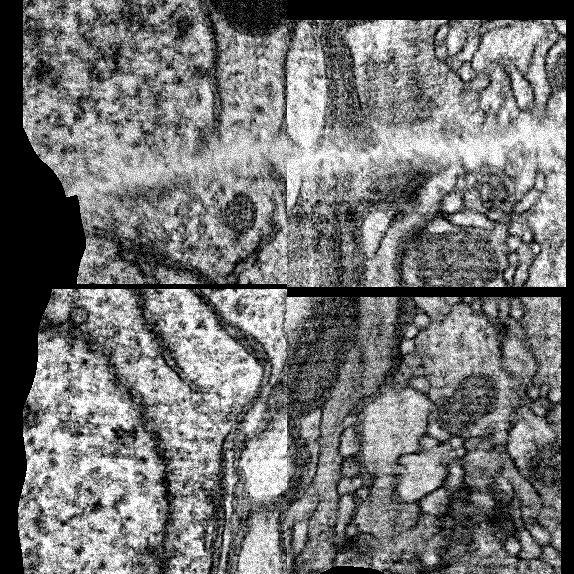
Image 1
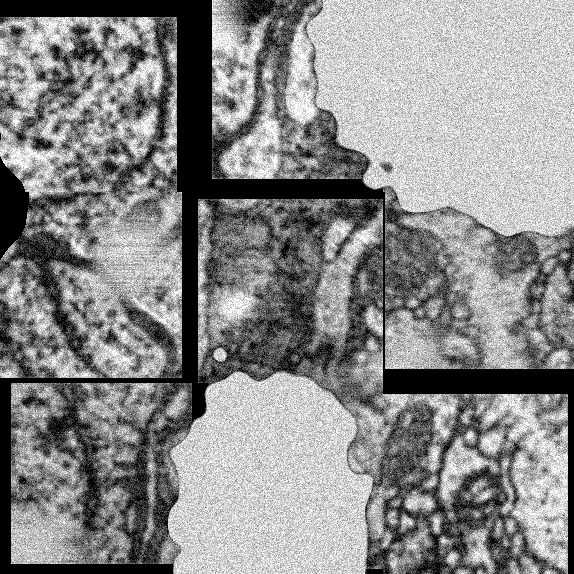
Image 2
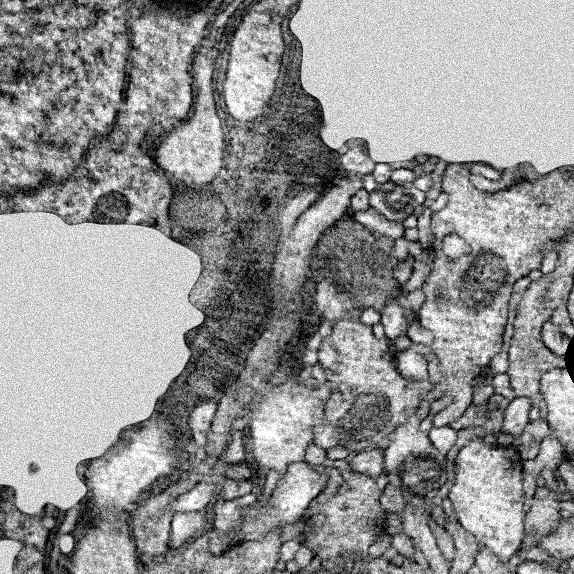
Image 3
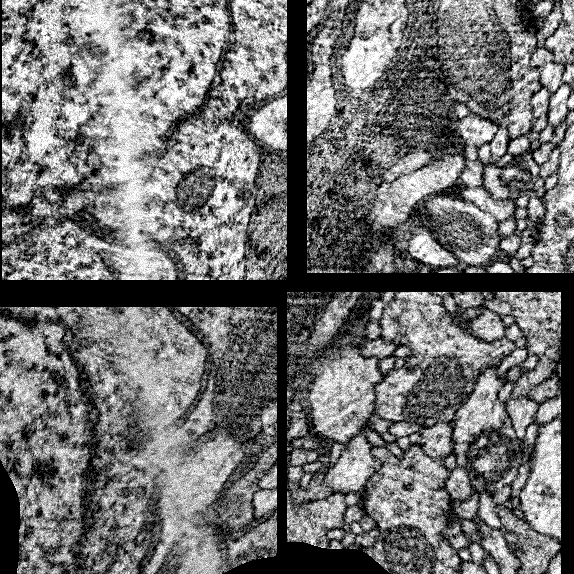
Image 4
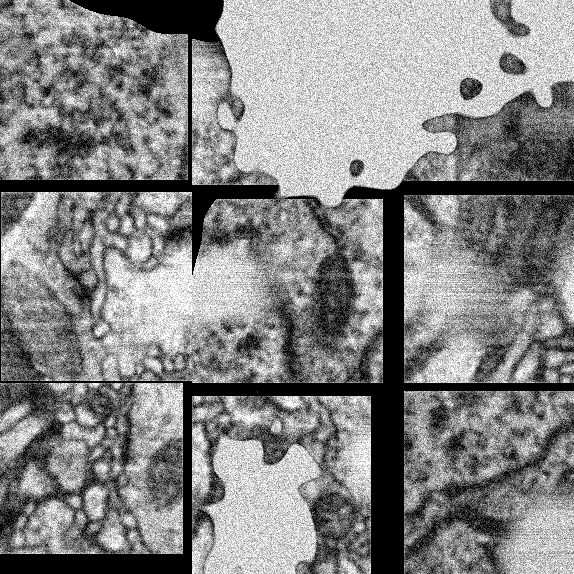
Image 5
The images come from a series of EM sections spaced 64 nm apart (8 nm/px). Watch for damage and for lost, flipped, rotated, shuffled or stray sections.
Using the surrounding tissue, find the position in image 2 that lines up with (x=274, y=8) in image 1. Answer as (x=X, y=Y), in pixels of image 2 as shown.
(x=255, y=5)

